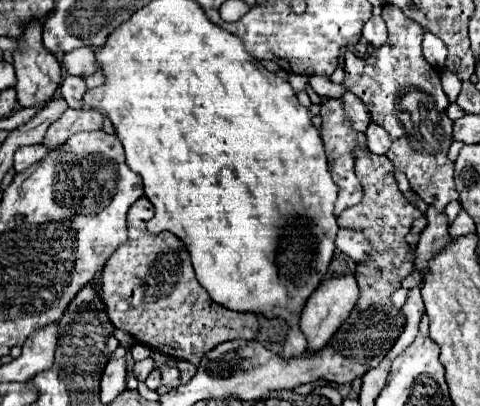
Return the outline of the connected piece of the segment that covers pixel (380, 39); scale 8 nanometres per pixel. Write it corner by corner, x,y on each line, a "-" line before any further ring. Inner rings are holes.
372,16
364,28
362,28
362,36
366,42
370,42
372,46
382,46
388,38
388,30
386,30
386,22
382,20
382,16

